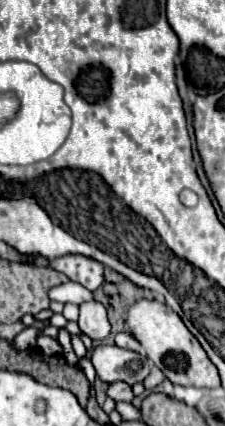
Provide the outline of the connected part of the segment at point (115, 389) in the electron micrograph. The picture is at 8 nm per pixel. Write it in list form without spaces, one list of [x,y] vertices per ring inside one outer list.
[[[110,383],[108,385],[108,397],[112,397],[114,401],[132,401],[132,389],[128,383]]]

